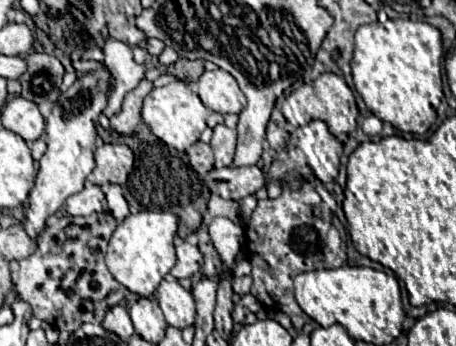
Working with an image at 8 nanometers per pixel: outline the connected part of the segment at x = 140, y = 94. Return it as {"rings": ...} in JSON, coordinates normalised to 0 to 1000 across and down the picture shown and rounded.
{"rings":[[[311,231],[311,237],[303,243],[303,254],[294,254],[289,266],[276,272],[276,283],[272,283],[272,295],[268,295],[268,318],[241,341],[241,364],[246,364],[259,387],[268,387],[268,393],[294,387],[298,364],[311,353],[311,341],[307,341],[311,289],[316,289],[316,277],[320,277],[329,260],[333,260],[333,237]]]}

